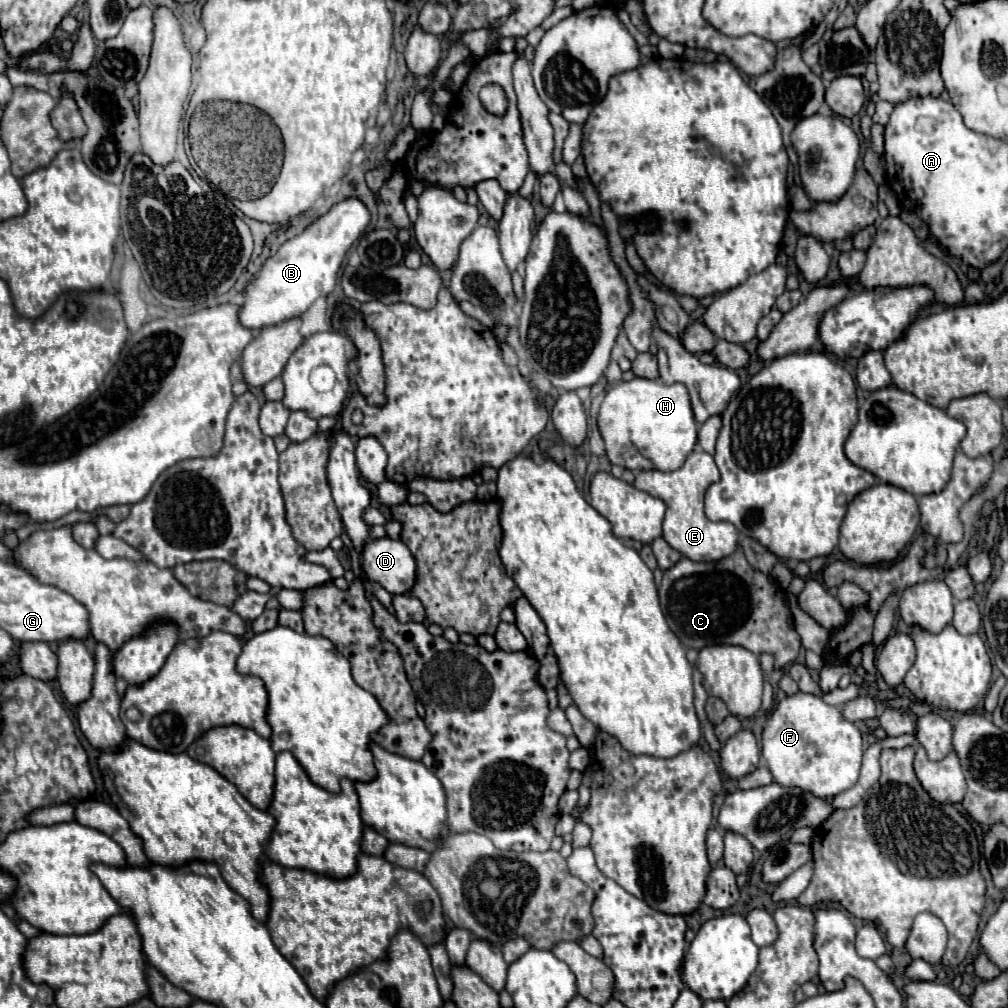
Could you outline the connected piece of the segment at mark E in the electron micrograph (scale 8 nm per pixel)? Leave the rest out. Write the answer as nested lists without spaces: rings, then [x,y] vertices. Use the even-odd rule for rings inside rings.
[[[694,450],[682,468],[674,472],[648,470],[636,476],[634,486],[654,498],[660,498],[666,504],[666,518],[662,526],[662,538],[678,550],[684,558],[692,562],[716,562],[730,556],[736,550],[738,534],[736,528],[728,522],[710,522],[704,514],[704,492],[706,488],[720,478],[716,462],[710,454]]]

